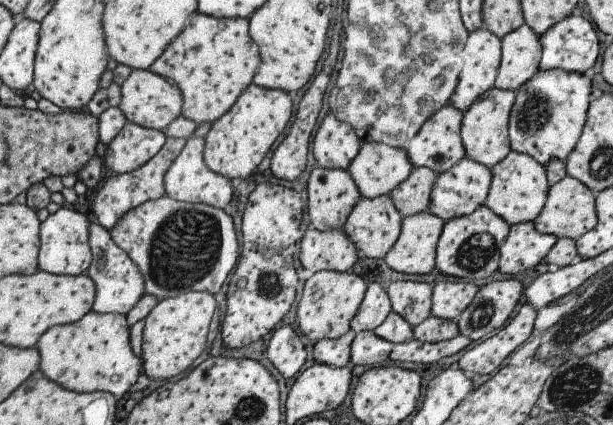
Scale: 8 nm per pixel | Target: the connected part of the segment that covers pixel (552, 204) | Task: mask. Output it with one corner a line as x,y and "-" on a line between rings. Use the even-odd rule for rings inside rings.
567,175
563,180
550,185
545,206
534,220
535,228
540,233
555,235
558,239
565,237
576,241
597,226
596,195
585,184

